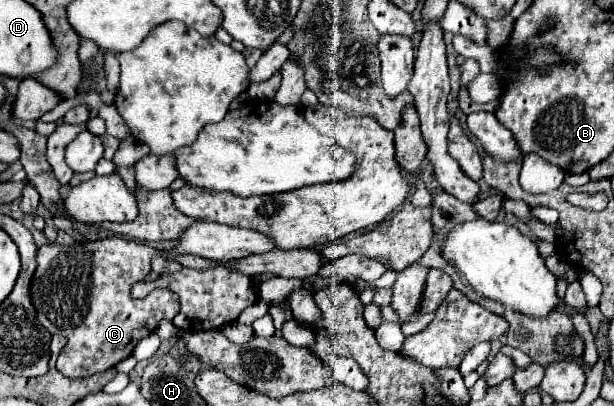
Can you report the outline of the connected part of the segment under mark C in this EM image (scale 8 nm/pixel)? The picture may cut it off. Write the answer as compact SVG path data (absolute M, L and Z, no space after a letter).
M102 239L90 243L74 245L42 245L36 253L36 271L32 275L30 299L36 307L36 319L46 327L48 333L58 333L66 337L66 347L60 351L56 369L68 379L80 379L94 373L102 373L114 367L118 361L132 355L136 343L158 327L162 319L174 319L180 311L179 298L168 289L155 289L143 299L132 299L132 285L144 281L150 273L150 263L154 257L164 257L164 251L158 251L146 243L128 241L128 239Z

